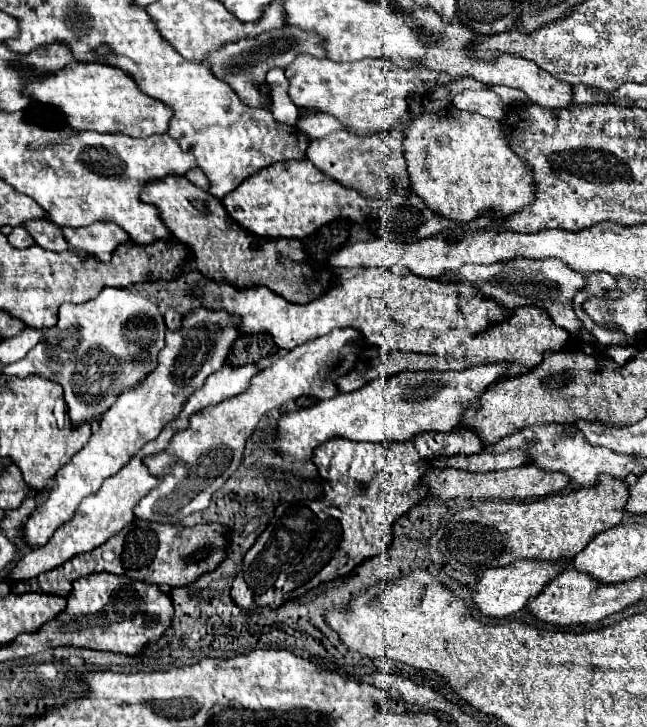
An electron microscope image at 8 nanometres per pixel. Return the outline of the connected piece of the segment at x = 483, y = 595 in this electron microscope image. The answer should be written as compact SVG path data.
M514 560L514 564L506 568L490 568L478 580L474 588L474 602L484 616L506 618L528 604L528 600L536 598L550 580L554 580L560 572L572 568L570 564L546 564L544 560Z

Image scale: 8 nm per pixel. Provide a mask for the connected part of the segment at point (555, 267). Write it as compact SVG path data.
M546 258L546 260L512 260L510 264L491 264L491 265L464 265L458 276L438 276L438 282L452 282L452 284L470 284L478 292L482 292L486 298L494 300L502 308L514 310L518 306L526 304L536 304L536 306L546 306L550 318L568 330L570 334L578 334L582 330L582 322L574 316L572 310L572 298L576 290L584 288L586 278L562 260Z

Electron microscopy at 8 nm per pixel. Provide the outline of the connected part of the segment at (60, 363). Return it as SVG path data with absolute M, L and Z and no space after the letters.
M102 288L98 298L92 298L84 304L62 304L58 312L58 324L44 330L42 340L18 362L6 364L4 374L12 376L28 376L38 374L48 380L56 380L64 388L64 400L68 406L68 414L74 424L82 420L96 420L96 416L104 414L120 392L130 386L136 386L146 374L156 368L158 352L164 346L166 324L164 316L158 310L158 304L152 296L128 288Z

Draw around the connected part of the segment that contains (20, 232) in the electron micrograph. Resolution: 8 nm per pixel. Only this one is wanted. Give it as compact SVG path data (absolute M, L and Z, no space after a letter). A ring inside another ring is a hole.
M24 226L12 228L12 232L10 232L10 236L8 236L8 242L10 242L14 248L18 248L18 250L34 246L34 238L30 236L30 232L28 232Z

